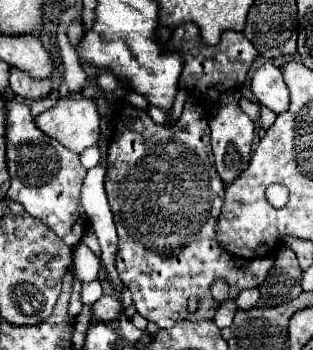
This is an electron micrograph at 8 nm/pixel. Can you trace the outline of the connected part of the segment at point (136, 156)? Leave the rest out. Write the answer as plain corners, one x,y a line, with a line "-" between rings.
183,23
173,29
167,51
175,51
183,57
183,73
179,77
179,87
187,89
191,95
185,101
183,115
171,125
157,125
149,117
145,109
129,107
127,119
117,123
117,129
111,135
109,151
107,151
107,175
105,175
105,193
113,211
113,219
119,233
119,251
115,257
115,267
119,279
133,295
133,305
141,317
157,323
159,327
173,327
177,321
189,319
187,299
191,295
201,297
201,307
189,321
213,319
215,311
221,303
213,301
209,287
217,279
225,279
229,285
229,299
235,299
243,289
259,287
273,261
269,257
257,257
247,261
241,269
233,263
233,255
227,255
221,247
217,247
215,239
215,223
223,207
225,185
217,175
211,143
209,143
209,111
219,101
221,93
227,89
241,87
251,71
251,65
257,59
257,49
245,39
243,33
225,31
221,43
215,47
203,45
199,29
193,23

